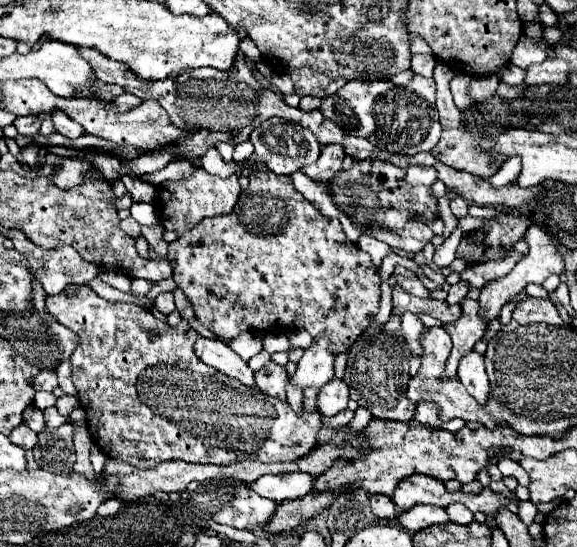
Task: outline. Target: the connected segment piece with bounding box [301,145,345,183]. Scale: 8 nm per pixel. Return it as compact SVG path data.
M327 145L321 149L321 157L317 159L317 163L303 167L301 173L305 173L313 181L327 183L339 173L343 159L345 159L345 151L341 145Z

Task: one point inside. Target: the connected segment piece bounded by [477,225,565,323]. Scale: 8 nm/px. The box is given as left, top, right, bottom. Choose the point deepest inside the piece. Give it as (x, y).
(543, 258)

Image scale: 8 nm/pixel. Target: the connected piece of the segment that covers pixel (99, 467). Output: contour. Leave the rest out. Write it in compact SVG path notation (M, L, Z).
M91 448L90 451L90 461L93 465L93 469L97 475L103 471L103 463L107 459L106 455L103 455L103 451L99 448Z

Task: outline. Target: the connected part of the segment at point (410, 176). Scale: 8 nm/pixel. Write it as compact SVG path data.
M411 165L407 167L407 175L405 181L415 187L415 185L427 185L431 187L433 181L437 179L437 171L433 167L421 167L421 165Z

